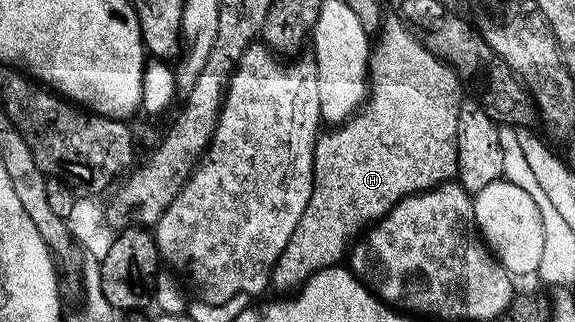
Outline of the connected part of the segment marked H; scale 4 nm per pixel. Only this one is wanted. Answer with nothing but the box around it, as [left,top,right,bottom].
[271,17,465,293]

